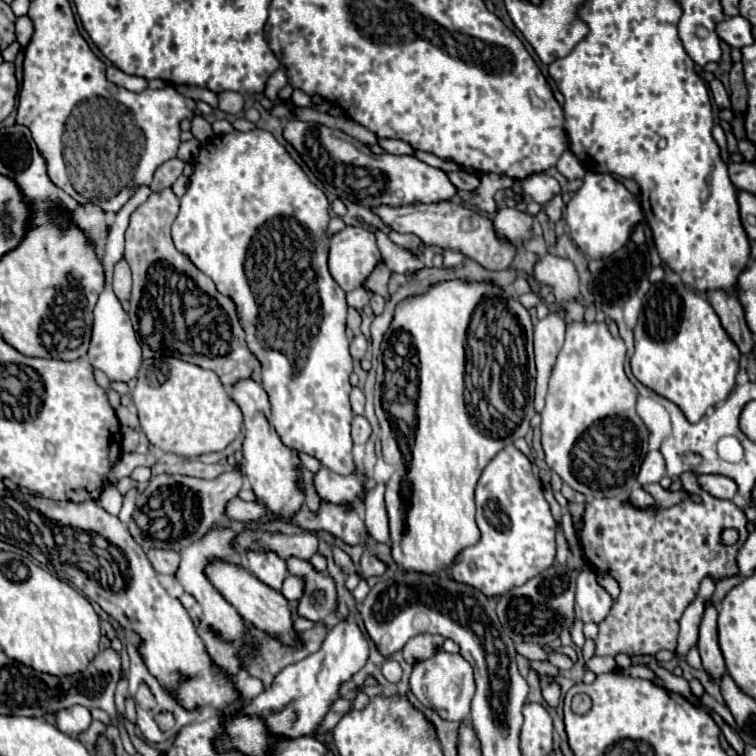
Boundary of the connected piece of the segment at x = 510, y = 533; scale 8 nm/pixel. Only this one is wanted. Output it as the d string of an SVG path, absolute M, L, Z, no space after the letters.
M515 446L503 448L485 466L475 488L475 502L481 540L455 556L451 576L457 582L469 584L485 596L501 596L553 564L555 520L543 496L543 486L531 472L529 458Z

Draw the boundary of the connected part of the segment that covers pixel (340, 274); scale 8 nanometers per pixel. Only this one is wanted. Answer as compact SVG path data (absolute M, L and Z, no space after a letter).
M345 226L341 232L331 236L331 240L329 240L329 272L343 290L359 288L367 280L367 276L371 274L371 270L375 268L377 262L381 262L381 254L375 244L375 234L365 230L363 226Z

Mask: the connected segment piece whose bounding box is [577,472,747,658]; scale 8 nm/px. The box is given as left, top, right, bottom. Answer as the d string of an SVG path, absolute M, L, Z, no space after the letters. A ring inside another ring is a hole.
M695 472L681 474L681 482L685 484L685 490L699 494L703 498L701 504L695 504L691 500L681 502L673 508L635 508L629 502L623 502L619 498L611 500L587 500L585 512L583 512L583 526L579 530L579 544L583 550L585 560L593 566L599 574L609 574L617 580L621 592L613 600L613 606L603 622L599 622L599 636L597 636L597 656L615 656L615 654L627 654L633 656L655 656L659 650L675 650L677 646L677 634L679 634L679 620L683 610L693 602L699 584L705 576L711 576L713 580L733 576L737 574L737 552L747 540L747 518L741 506L737 506L733 500L719 500L711 496L699 482ZM725 528L735 528L739 532L739 540L731 546L721 542L721 532Z

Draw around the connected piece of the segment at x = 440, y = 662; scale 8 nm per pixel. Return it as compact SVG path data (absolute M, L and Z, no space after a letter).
M439 650L435 656L421 660L413 666L411 678L409 678L409 690L415 694L415 698L423 706L435 708L435 712L445 718L445 720L467 720L469 718L469 708L471 708L471 698L475 694L475 680L473 680L473 668L471 664L461 658L459 654L449 654L445 650Z

